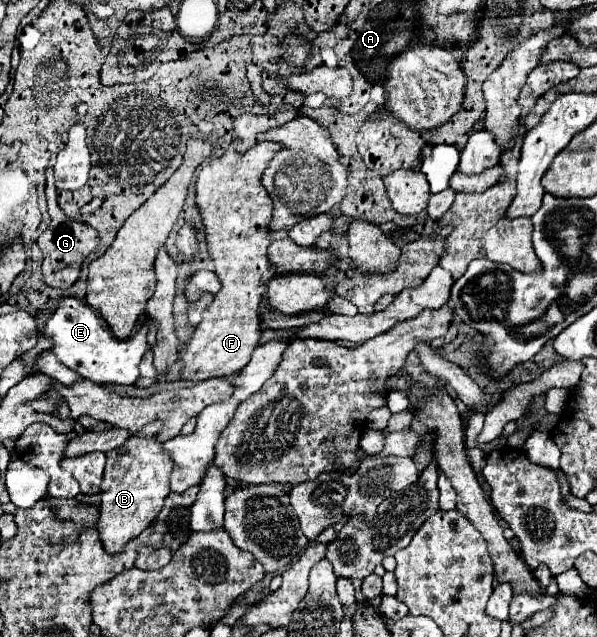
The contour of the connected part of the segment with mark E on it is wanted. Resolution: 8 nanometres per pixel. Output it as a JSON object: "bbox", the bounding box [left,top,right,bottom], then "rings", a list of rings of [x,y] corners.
{"bbox":[44,298,152,384],"rings":[[[64,298],[60,302],[44,334],[52,338],[54,346],[50,352],[54,352],[62,364],[96,384],[134,384],[140,376],[140,360],[152,350],[152,344],[148,344],[148,324],[130,336],[130,340],[118,340],[110,334],[106,322],[78,298]]]}

